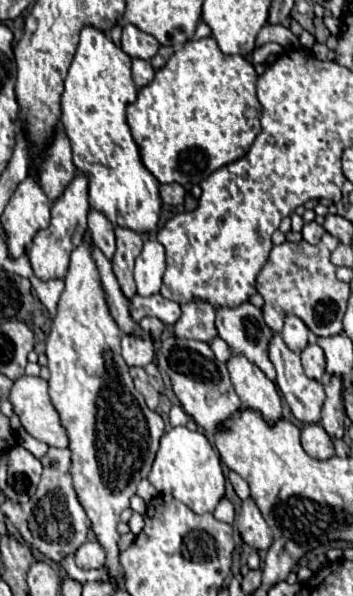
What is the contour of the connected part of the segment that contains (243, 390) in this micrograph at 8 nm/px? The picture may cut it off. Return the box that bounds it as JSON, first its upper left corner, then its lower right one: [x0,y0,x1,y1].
[227,356,283,424]

